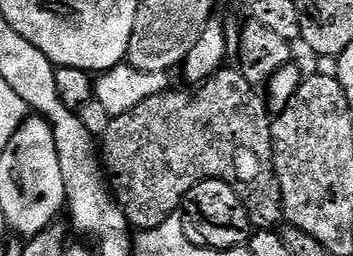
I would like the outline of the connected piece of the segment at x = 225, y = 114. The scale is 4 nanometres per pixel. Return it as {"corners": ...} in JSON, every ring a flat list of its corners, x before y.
{"corners":[[222,69,216,71,207,82,194,86,192,89,185,89,189,91,176,91,176,89,160,91,155,97,147,97,134,111,113,116,107,133,100,140,99,151,103,156,103,166,113,192,113,197,123,209,129,226,138,232,150,231,159,225,163,225,168,219,174,218,178,214,179,208,184,204,185,198,191,193,191,189,195,189,195,185,199,185,208,179,222,179,225,183,234,184,239,197,247,205,249,216,254,221,259,221,262,228,280,228,281,219,283,223,283,220,286,218,283,193,277,180,277,170,273,164,273,119,271,118,269,108,266,106,266,96,258,88,253,87,251,81,247,81,247,77,243,77,240,69,229,70]]}

